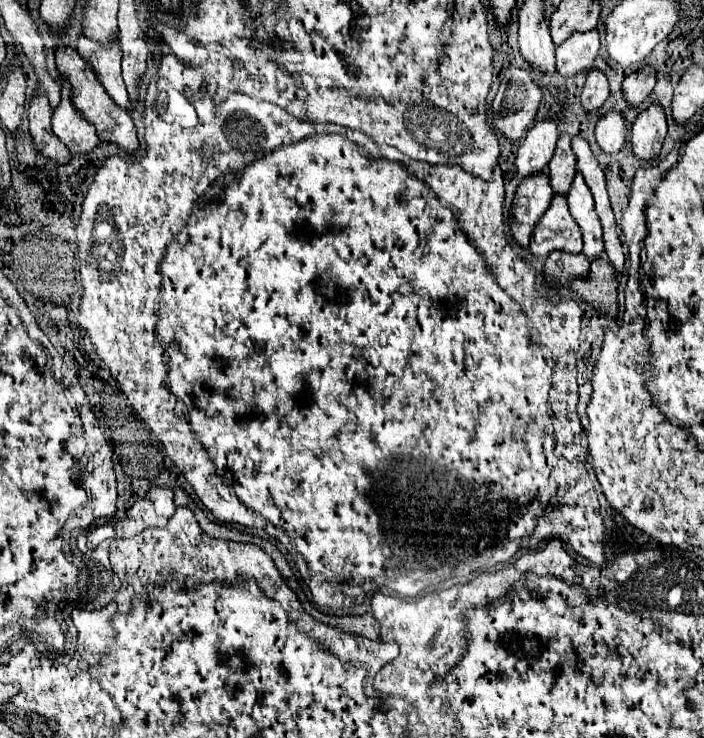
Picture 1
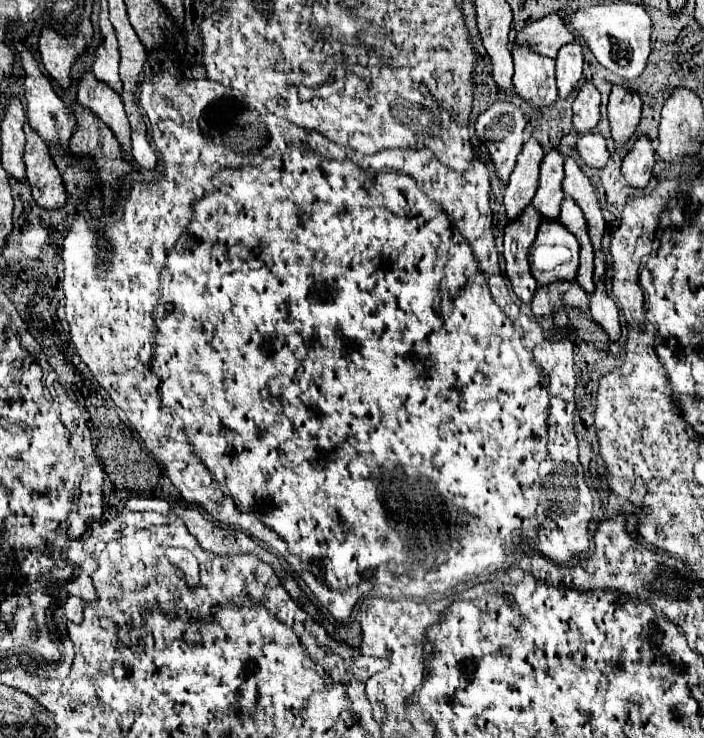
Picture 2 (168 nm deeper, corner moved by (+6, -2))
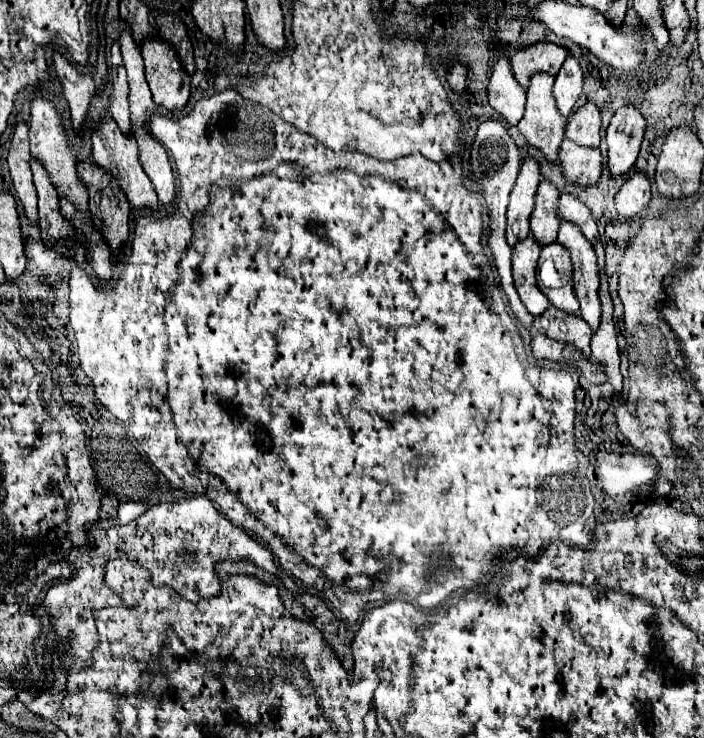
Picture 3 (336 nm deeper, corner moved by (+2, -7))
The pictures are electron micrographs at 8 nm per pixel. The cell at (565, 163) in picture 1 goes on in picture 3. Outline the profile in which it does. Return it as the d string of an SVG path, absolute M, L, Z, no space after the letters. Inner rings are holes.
M543 180L537 188L537 202L531 214L531 234L539 246L553 244L557 240L559 230L557 200L559 200L557 188L551 182Z

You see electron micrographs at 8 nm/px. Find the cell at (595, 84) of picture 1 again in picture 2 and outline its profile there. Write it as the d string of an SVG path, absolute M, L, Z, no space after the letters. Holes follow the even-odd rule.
M585 83L573 101L573 125L579 133L595 129L599 123L599 91L593 83Z

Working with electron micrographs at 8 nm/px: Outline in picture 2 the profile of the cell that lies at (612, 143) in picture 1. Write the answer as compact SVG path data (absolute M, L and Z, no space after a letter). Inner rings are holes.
M587 133L583 135L577 143L575 143L581 159L589 165L589 167L605 167L605 163L609 161L609 149L605 143L605 137L599 133Z

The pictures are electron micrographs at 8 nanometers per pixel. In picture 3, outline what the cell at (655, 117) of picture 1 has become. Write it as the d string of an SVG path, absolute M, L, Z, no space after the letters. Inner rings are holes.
M631 172L615 196L615 206L619 216L623 220L637 218L641 210L649 204L649 198L651 198L649 178L641 172Z

